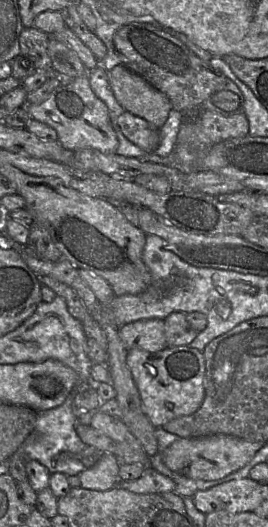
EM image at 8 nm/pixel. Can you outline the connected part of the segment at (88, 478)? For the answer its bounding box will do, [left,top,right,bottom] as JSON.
[79,453,120,491]

